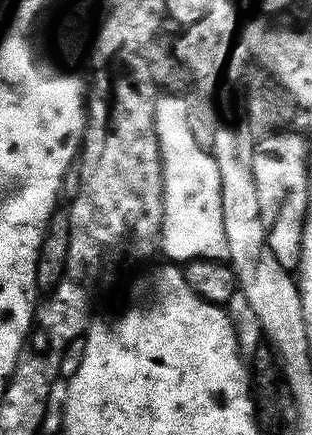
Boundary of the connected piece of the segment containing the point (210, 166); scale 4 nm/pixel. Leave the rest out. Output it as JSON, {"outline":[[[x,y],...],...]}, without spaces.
{"outline":[[[161,96],[156,102],[156,134],[164,168],[163,217],[159,248],[169,262],[224,261],[228,255],[226,231],[222,231],[222,195],[218,163],[211,152],[194,143],[190,131],[189,98]]]}

